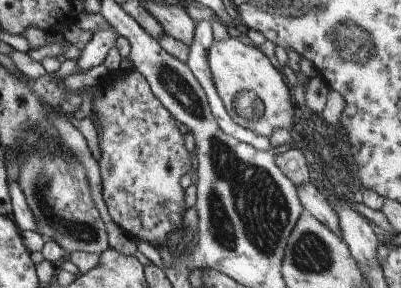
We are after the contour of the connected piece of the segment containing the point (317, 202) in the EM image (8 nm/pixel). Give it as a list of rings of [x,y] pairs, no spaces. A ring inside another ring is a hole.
[[[311,182],[299,184],[299,186],[295,186],[295,190],[297,190],[297,196],[299,196],[299,200],[301,200],[303,210],[307,210],[309,214],[315,216],[315,218],[317,218],[321,224],[325,224],[333,234],[342,236],[341,226],[339,226],[339,216],[337,216],[337,212],[331,208],[331,204],[329,204],[323,191],[319,191]]]

